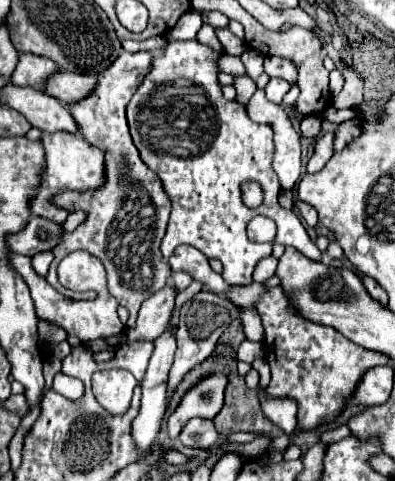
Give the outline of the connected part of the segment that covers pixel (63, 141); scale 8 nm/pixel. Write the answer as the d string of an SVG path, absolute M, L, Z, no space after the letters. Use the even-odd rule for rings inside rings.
M69 132L43 134L41 144L43 144L43 150L45 150L45 168L43 168L43 174L41 174L41 182L37 186L37 194L35 194L35 198L31 198L29 208L31 208L31 214L43 216L43 218L47 218L55 224L61 224L69 214L65 210L51 206L47 200L55 192L63 192L67 188L71 188L71 190L99 188L99 184L103 184L103 152L97 146L83 140L81 136L69 134Z

